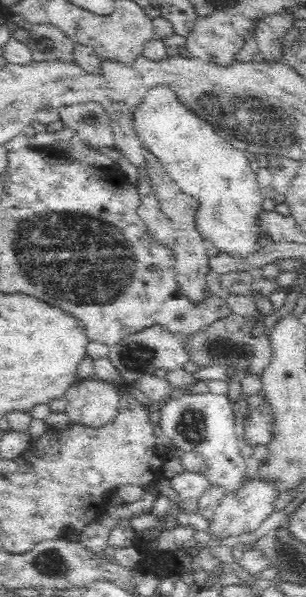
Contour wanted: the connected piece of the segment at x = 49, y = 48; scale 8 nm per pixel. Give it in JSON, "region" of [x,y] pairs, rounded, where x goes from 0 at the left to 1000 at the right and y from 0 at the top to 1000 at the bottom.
{"region":[[[127,37],[82,67],[105,101],[235,101],[242,70],[183,40]]]}

